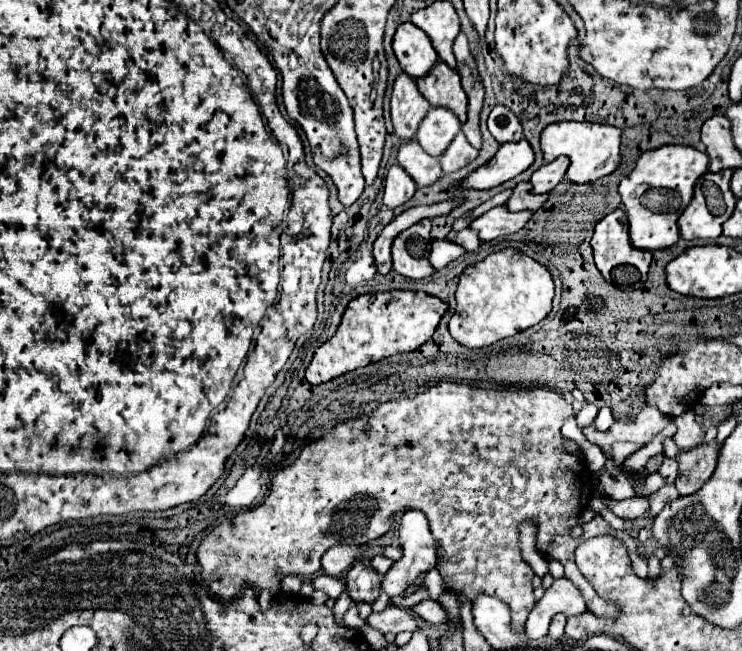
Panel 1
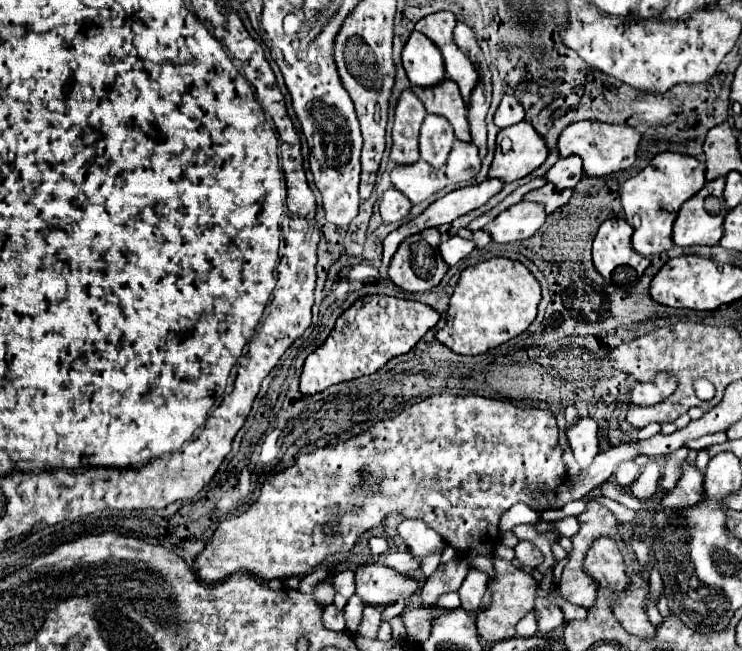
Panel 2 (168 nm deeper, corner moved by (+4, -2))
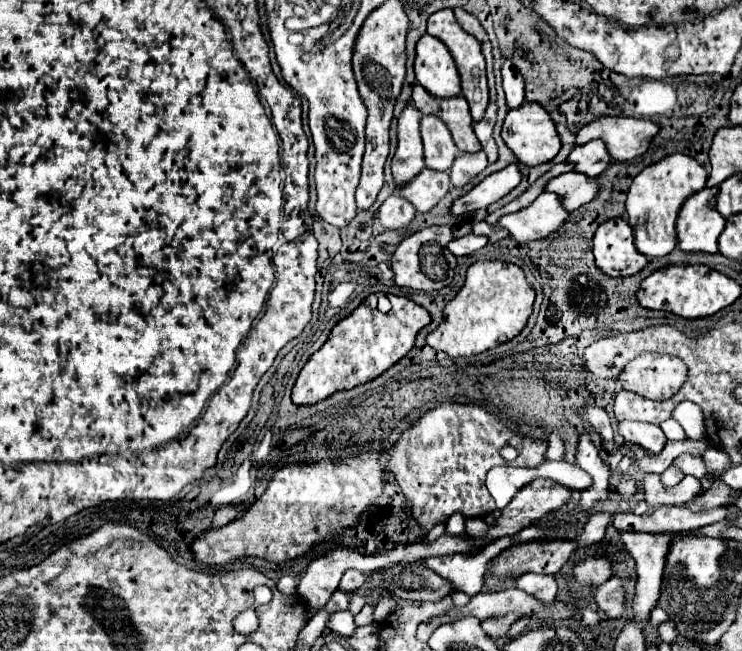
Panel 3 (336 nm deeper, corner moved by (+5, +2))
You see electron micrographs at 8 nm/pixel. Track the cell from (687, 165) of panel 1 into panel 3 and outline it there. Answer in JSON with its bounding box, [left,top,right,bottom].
[627,153,707,257]

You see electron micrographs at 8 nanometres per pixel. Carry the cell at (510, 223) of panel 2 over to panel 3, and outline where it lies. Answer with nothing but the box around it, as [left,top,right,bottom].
[499,191,569,243]

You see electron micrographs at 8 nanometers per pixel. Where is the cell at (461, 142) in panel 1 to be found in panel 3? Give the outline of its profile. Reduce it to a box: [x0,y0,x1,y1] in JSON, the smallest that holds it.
[449,151,487,187]

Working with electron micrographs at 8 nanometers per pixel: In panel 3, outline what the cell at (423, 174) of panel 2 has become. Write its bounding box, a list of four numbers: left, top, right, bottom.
[397,169,449,213]

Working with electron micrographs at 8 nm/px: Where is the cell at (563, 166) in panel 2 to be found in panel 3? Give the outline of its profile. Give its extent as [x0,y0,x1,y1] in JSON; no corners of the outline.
[567,139,611,177]

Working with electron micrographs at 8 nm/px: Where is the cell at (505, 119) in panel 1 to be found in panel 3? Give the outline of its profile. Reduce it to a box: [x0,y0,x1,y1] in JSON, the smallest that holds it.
[501,59,525,107]

